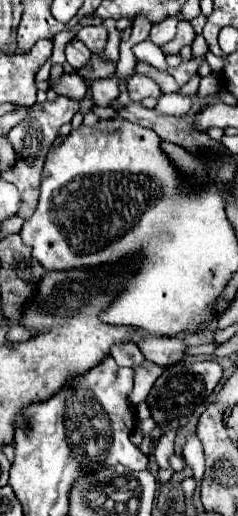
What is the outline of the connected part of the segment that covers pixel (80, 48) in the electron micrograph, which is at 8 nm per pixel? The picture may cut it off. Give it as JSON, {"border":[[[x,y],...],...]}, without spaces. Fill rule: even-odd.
{"border":[[[73,40],[65,46],[65,54],[67,54],[67,62],[75,68],[75,70],[81,70],[83,66],[89,64],[91,60],[91,52],[87,50],[87,46],[79,40]]]}

